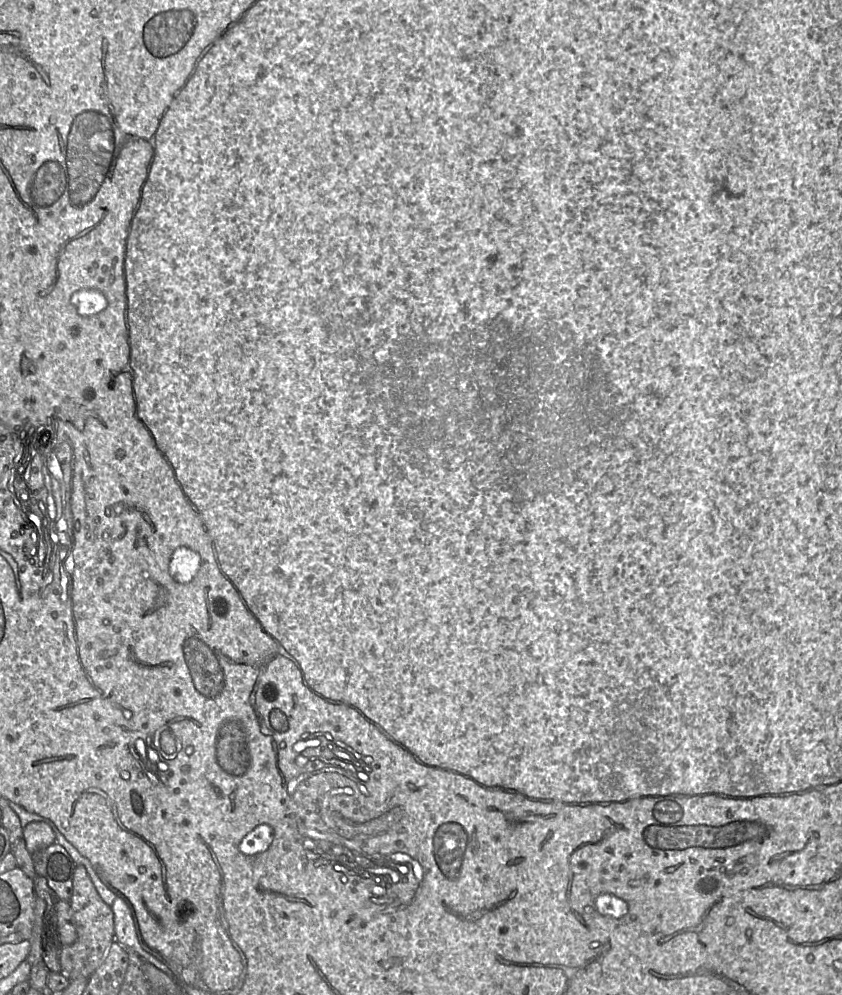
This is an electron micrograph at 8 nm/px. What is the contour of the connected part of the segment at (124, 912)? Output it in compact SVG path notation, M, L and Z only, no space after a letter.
M116 897L111 908L114 914L115 941L125 947L128 951L134 951L143 960L148 961L167 975L173 975L167 965L141 947L137 939L134 920L126 902L122 898Z

